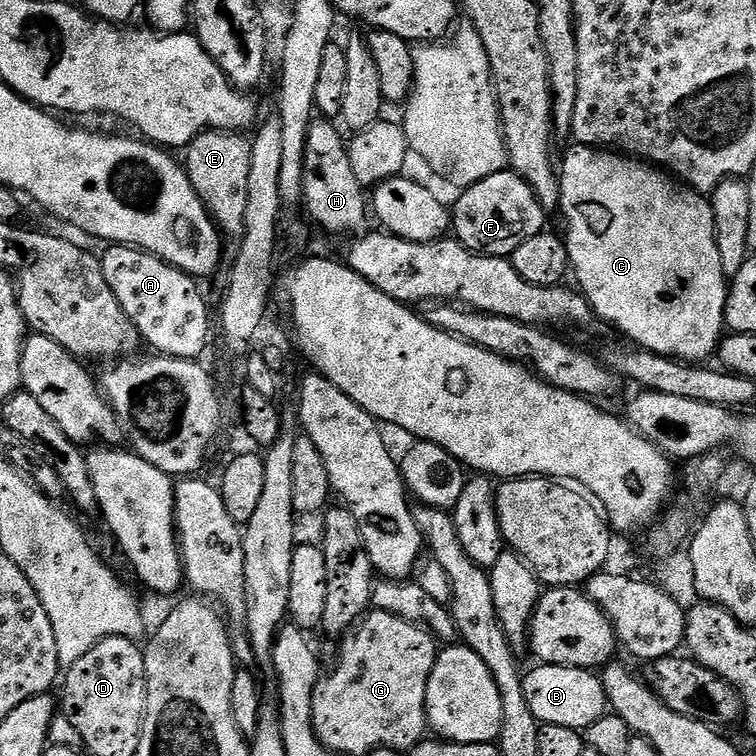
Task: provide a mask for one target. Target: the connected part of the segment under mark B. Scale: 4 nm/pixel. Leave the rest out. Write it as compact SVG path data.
M540 664L533 672L524 672L524 693L526 702L534 718L541 724L553 724L554 726L570 726L577 730L590 727L598 718L602 718L609 711L608 695L604 689L604 681L595 671L587 668L571 668L561 664Z

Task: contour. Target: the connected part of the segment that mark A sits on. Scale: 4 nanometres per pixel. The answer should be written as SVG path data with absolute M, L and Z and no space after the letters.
M113 244L105 247L105 252L102 252L102 259L100 265L102 266L102 274L106 274L106 283L110 285L110 290L114 290L114 298L118 298L118 302L122 306L122 310L126 310L126 314L130 318L130 322L134 322L134 326L140 332L141 341L145 345L148 344L152 347L153 353L161 356L173 356L174 358L182 358L183 360L199 361L200 355L208 348L208 331L213 331L214 320L208 317L208 304L204 301L204 292L199 288L197 281L193 277L189 276L187 272L184 272L180 268L176 268L173 264L167 264L162 258L158 258L154 254L144 252L140 248L134 248L126 244Z

